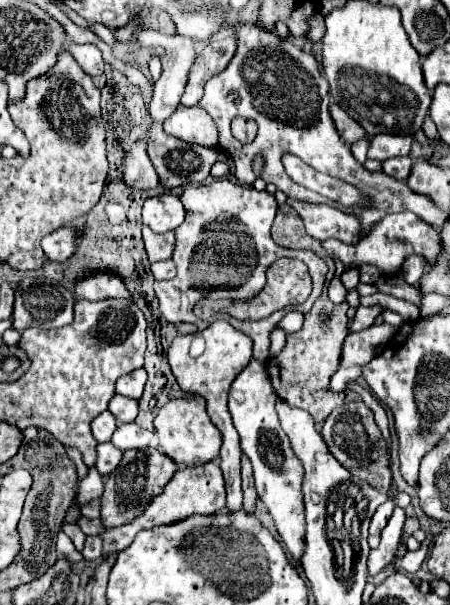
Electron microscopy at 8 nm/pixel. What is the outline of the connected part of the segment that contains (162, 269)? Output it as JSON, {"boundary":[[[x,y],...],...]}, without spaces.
{"boundary":[[[159,261],[151,265],[151,271],[155,275],[155,279],[173,279],[175,277],[175,263],[169,261]]]}

